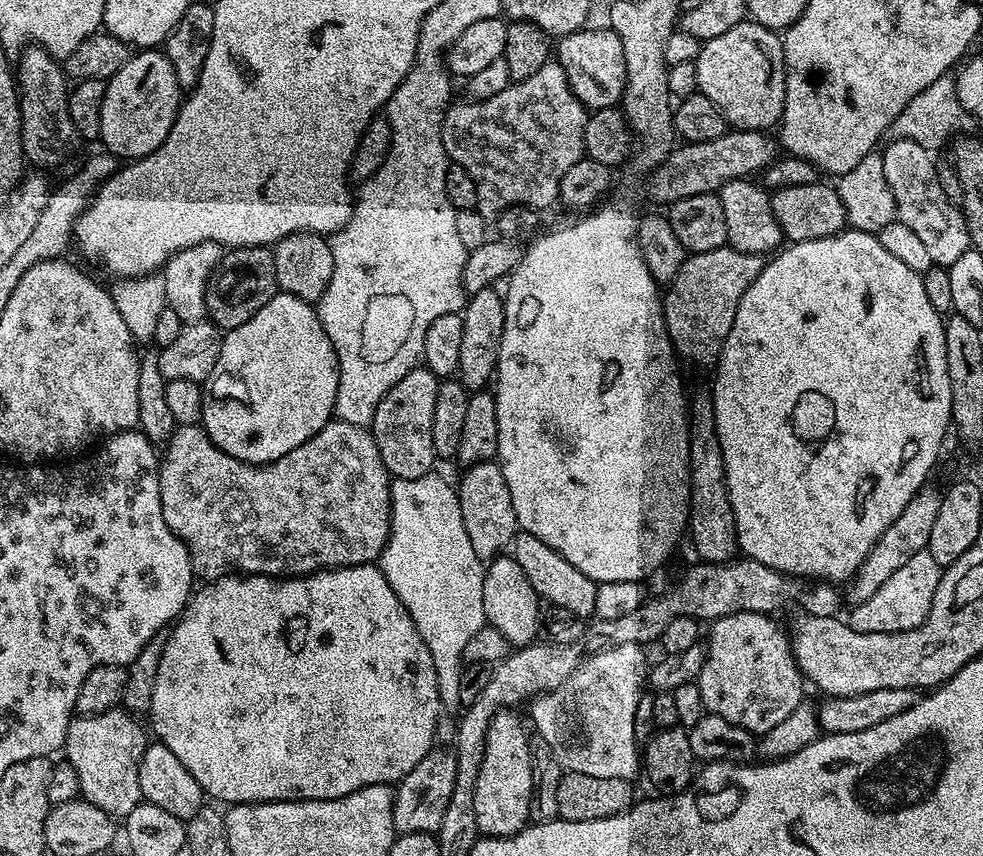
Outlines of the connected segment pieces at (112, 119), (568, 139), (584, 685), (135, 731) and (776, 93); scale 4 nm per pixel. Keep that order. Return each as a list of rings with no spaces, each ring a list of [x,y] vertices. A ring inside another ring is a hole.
[[[140,50],[106,81],[106,98],[102,100],[103,147],[124,162],[149,156],[170,134],[180,113],[182,89],[174,66],[160,50]]]
[[[549,62],[544,64],[542,70],[538,70],[538,74],[530,74],[530,78],[509,83],[508,88],[502,90],[502,94],[494,94],[494,98],[486,98],[485,100],[469,99],[467,103],[459,104],[459,102],[456,102],[449,107],[448,111],[444,113],[444,122],[440,125],[440,133],[449,161],[462,166],[466,170],[466,174],[470,174],[470,178],[474,178],[474,186],[478,186],[476,211],[486,218],[495,218],[508,208],[513,208],[515,204],[528,206],[536,202],[532,200],[545,200],[546,203],[555,205],[560,199],[562,174],[566,174],[566,170],[570,170],[570,166],[574,166],[574,162],[578,162],[584,156],[584,135],[586,134],[586,122],[590,115],[589,109],[584,107],[583,102],[580,101],[574,89],[570,86],[560,63]]]
[[[631,644],[614,646],[605,652],[591,654],[562,685],[531,701],[535,735],[543,738],[546,746],[550,746],[561,769],[578,774],[591,774],[594,778],[622,778],[629,782],[635,781],[636,775],[641,775],[642,752],[634,736],[634,714],[642,698],[643,692],[640,691],[646,688],[650,671],[650,660],[644,657],[644,652],[641,645]]]
[[[119,707],[93,716],[73,715],[68,721],[63,755],[78,770],[80,795],[98,810],[106,810],[113,818],[123,818],[142,802],[138,786],[138,766],[150,743],[149,733],[137,717]]]
[[[745,18],[726,34],[703,41],[695,63],[698,91],[710,98],[733,129],[745,132],[772,130],[784,119],[786,70],[784,41],[773,29]]]

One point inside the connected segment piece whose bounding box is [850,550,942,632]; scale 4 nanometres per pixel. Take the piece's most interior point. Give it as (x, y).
(903, 602)

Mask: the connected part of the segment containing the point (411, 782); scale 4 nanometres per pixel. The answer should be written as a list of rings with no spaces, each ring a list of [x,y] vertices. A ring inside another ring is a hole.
[[[433,746],[395,785],[392,797],[394,810],[394,826],[397,833],[414,834],[415,832],[439,833],[442,826],[442,814],[446,814],[446,806],[450,806],[450,794],[454,794],[454,778],[458,774],[458,762],[455,751],[451,747]]]

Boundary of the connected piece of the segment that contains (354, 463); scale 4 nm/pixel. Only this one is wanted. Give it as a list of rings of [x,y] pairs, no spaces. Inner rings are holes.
[[[335,418],[328,421],[314,438],[302,442],[302,446],[294,446],[290,454],[278,458],[269,464],[247,464],[230,454],[226,454],[209,438],[200,424],[181,424],[172,433],[168,443],[163,445],[162,455],[158,460],[160,469],[160,501],[162,502],[162,518],[166,518],[166,526],[188,548],[188,557],[192,563],[193,573],[201,576],[201,581],[220,580],[223,576],[247,574],[250,576],[271,576],[273,578],[303,578],[314,572],[329,568],[349,568],[359,564],[376,564],[388,541],[392,525],[392,480],[386,466],[378,454],[378,446],[374,442],[371,431],[367,427],[351,424]]]

